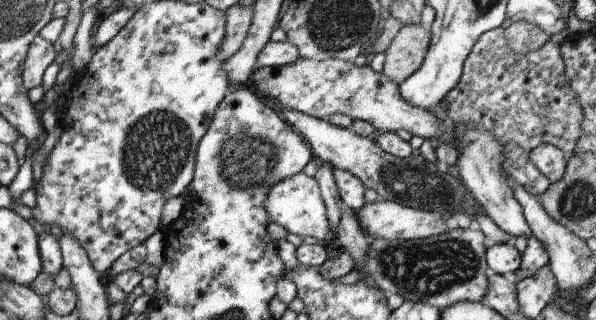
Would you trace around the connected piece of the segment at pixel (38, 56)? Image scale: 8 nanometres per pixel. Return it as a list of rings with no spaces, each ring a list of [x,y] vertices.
[[[41,36],[37,38],[27,53],[27,61],[23,71],[24,88],[29,91],[40,87],[45,70],[55,60],[54,44]]]

